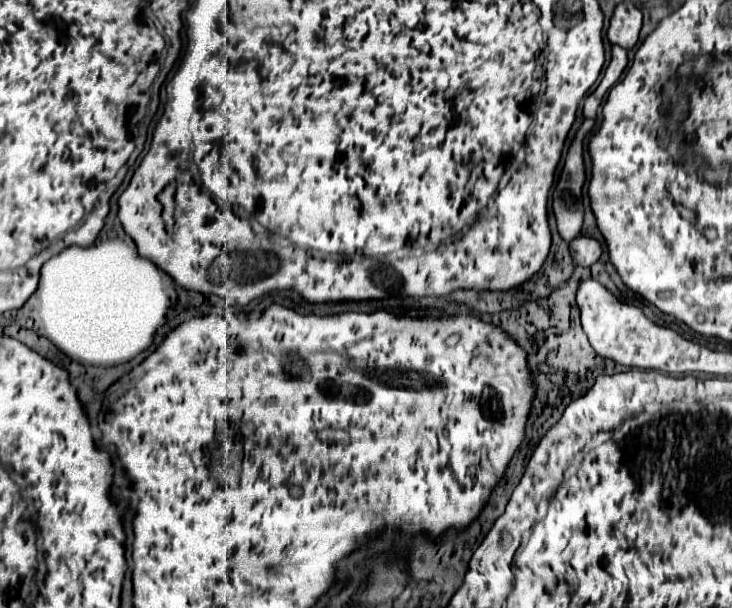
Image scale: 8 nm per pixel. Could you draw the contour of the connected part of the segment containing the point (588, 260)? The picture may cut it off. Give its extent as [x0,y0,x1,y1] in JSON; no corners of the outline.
[568,236,602,266]

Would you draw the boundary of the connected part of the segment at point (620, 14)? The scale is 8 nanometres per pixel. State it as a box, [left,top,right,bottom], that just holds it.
[606,2,642,50]

